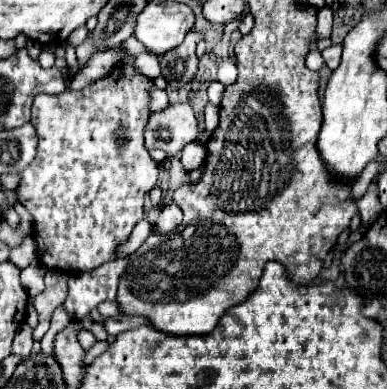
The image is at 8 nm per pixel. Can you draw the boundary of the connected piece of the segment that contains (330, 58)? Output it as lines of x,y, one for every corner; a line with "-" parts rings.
329,46
329,48
325,48
325,50
321,52
321,56
323,56
325,64
327,64
331,70
335,70
335,68
339,66
339,62
341,62
341,46

